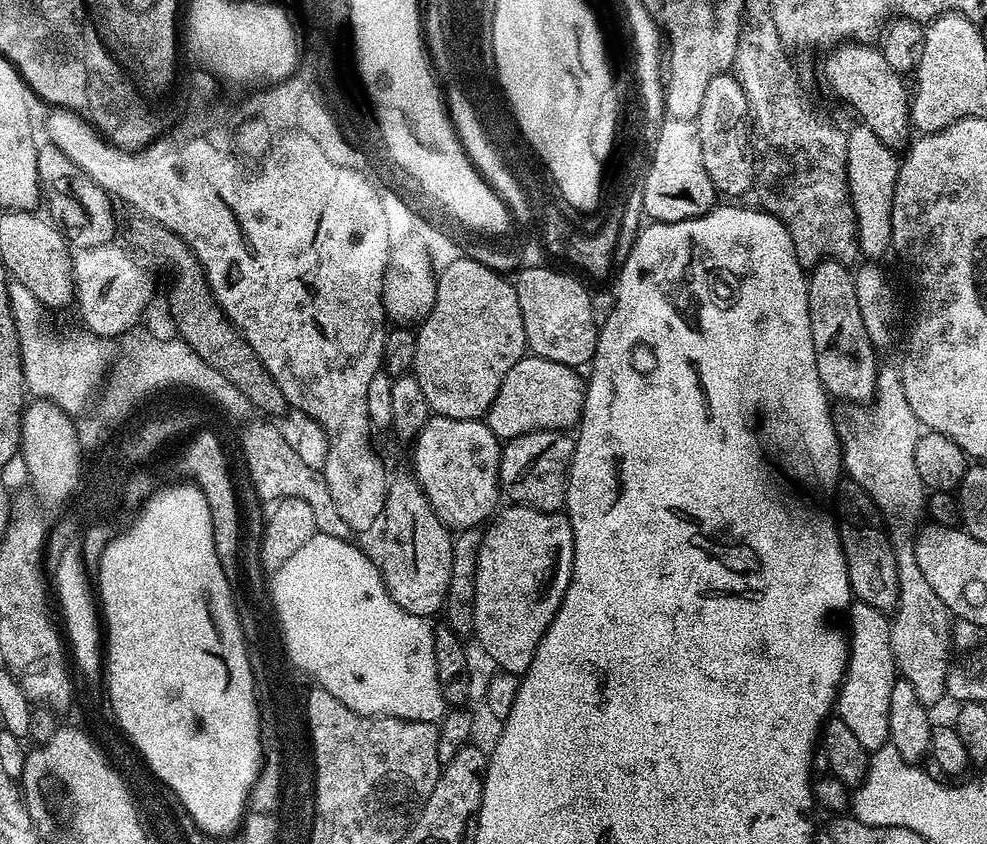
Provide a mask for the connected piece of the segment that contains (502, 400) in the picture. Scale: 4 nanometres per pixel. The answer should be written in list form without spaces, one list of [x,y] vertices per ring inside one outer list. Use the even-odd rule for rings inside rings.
[[[525,354],[506,374],[492,407],[488,410],[488,429],[502,442],[531,432],[563,432],[579,425],[584,412],[585,381],[581,373],[558,362]]]

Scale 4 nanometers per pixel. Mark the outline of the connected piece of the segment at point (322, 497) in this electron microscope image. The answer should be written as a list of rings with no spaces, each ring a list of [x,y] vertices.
[[[269,423],[256,424],[244,436],[244,460],[248,463],[246,475],[252,479],[256,492],[260,495],[261,501],[279,502],[281,500],[301,500],[314,510],[314,522],[317,533],[321,536],[348,540],[353,535],[350,526],[346,526],[346,521],[342,514],[338,514],[338,509],[334,507],[334,498],[330,498],[330,490],[326,482],[322,479],[321,473],[315,468],[308,468],[296,453],[295,447],[288,444],[270,428]]]

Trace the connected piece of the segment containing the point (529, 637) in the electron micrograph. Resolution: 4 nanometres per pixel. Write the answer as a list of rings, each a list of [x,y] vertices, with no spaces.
[[[508,506],[502,512],[487,525],[488,532],[486,528],[480,541],[474,584],[474,636],[480,639],[485,654],[497,664],[495,667],[499,671],[521,674],[532,665],[536,647],[562,606],[572,581],[574,534],[567,515],[560,510],[539,512],[537,508]]]

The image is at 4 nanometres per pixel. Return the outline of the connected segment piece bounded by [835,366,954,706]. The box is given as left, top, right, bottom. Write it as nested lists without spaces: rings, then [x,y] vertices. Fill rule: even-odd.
[[[881,367],[876,374],[876,394],[867,404],[848,404],[845,412],[835,417],[836,433],[840,436],[842,468],[847,479],[864,488],[866,494],[876,503],[878,511],[887,525],[888,536],[892,540],[894,558],[897,559],[898,590],[900,597],[891,617],[892,633],[890,646],[894,650],[897,673],[914,686],[918,693],[918,702],[935,706],[940,699],[944,700],[947,680],[950,671],[948,664],[948,647],[953,647],[952,624],[948,607],[934,594],[934,586],[926,582],[926,574],[922,574],[916,557],[916,534],[926,516],[926,489],[922,478],[918,478],[918,466],[914,466],[914,450],[922,435],[920,420],[910,410],[910,402],[906,402],[906,390],[900,381],[900,369]]]

